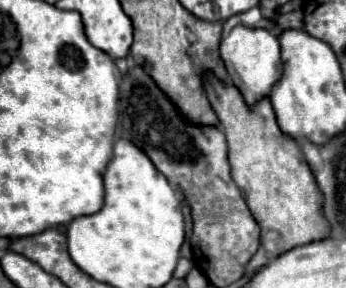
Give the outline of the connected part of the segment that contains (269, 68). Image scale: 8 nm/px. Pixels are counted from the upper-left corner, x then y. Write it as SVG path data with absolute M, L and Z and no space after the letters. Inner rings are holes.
M235 25L227 37L221 39L221 59L225 61L227 73L233 81L233 85L241 91L245 101L249 105L257 103L259 99L267 97L271 87L279 81L283 75L283 63L281 63L281 47L273 33L267 29L251 29L245 25Z

